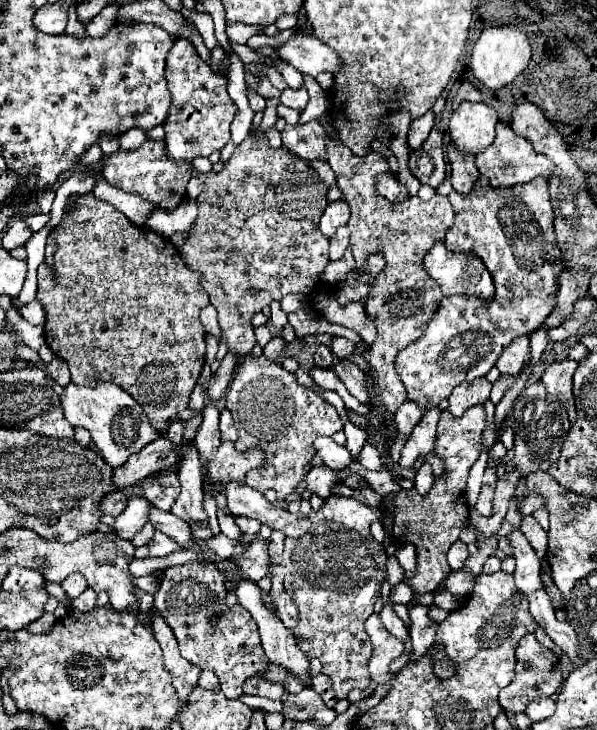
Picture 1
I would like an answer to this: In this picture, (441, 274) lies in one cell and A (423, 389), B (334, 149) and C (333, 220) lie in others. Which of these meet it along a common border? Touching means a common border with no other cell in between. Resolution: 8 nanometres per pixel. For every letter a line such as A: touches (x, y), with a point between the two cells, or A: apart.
A: touches (486, 268)
B: touches (426, 271)
C: apart

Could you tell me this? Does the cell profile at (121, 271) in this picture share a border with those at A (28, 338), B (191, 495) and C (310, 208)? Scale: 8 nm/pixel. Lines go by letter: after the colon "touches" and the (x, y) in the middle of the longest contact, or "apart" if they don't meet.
A: touches (43, 333)
B: touches (167, 429)
C: touches (198, 272)

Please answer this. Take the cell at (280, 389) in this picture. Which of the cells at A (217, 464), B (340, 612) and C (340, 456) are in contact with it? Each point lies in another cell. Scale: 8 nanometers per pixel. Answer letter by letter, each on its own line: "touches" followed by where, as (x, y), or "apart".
A: touches (247, 450)
B: touches (254, 488)
C: touches (317, 438)

